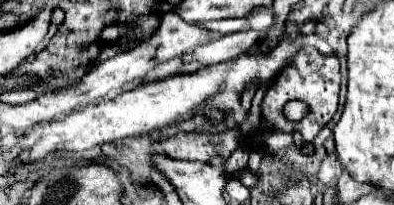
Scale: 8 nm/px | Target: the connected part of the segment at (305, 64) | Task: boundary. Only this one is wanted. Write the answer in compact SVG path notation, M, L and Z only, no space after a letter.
M303 46L295 60L277 76L277 80L273 82L273 86L267 90L265 98L263 98L263 118L269 124L275 124L277 128L291 132L293 128L289 128L289 120L283 114L283 106L291 100L301 100L309 106L309 112L303 116L303 120L299 124L295 124L295 130L301 132L301 136L305 140L313 140L317 136L317 132L333 118L333 114L337 112L337 104L339 104L339 84L341 84L341 76L339 76L339 60L335 56L323 56L319 50L311 48L311 46Z

